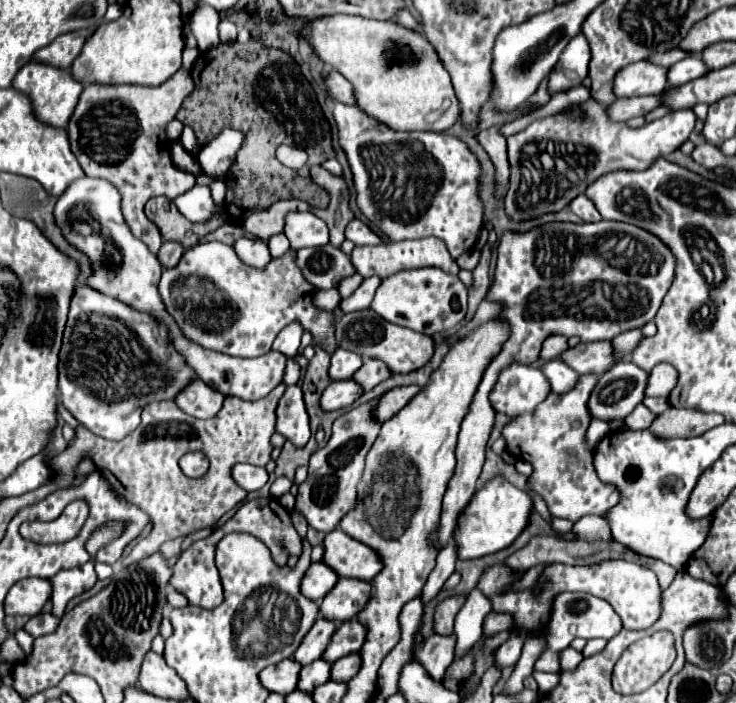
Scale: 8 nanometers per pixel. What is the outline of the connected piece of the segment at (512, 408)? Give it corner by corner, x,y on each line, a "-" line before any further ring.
512,363
500,371
496,385
492,387
490,405
494,411
506,417
518,417
530,413
548,397
548,379
542,369
522,363

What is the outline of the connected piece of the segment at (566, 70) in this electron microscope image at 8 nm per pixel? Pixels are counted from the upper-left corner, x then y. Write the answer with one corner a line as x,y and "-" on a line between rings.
578,33
560,55
560,61
556,63
554,71
550,73
548,91
550,95
558,93
560,89
570,89
582,83
582,79
588,75
588,63
590,63
590,47
582,33

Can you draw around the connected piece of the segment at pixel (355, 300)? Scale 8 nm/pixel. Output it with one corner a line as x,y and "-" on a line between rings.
368,277
362,281
362,285
348,297
348,299
342,299
340,301
340,309
344,313
352,313
352,311
362,311
362,309
368,309
370,307
370,301
378,289
378,285
382,283
380,277

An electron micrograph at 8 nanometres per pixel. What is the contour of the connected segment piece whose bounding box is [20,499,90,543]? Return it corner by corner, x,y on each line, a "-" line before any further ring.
80,499
70,503
56,521
24,523
20,527
20,535
34,543
66,543
80,533
84,521
88,519
88,513
88,503

